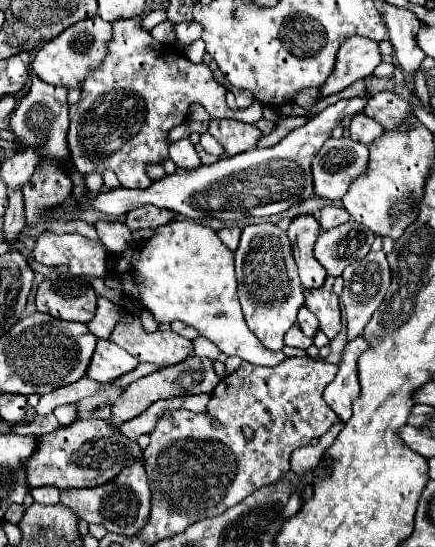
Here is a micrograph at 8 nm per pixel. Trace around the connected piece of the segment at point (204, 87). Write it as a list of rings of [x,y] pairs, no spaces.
[[[137,18],[115,20],[113,36],[107,46],[107,56],[103,58],[99,68],[87,74],[81,86],[81,100],[69,108],[71,124],[67,132],[67,142],[73,166],[79,172],[113,170],[123,188],[147,188],[151,184],[151,178],[145,174],[145,164],[159,164],[169,156],[167,132],[185,120],[191,104],[201,104],[211,114],[211,118],[235,118],[251,124],[263,118],[263,106],[259,102],[253,102],[245,110],[229,110],[225,104],[225,88],[215,82],[207,64],[191,64],[175,46],[163,46],[147,30],[139,28]]]

